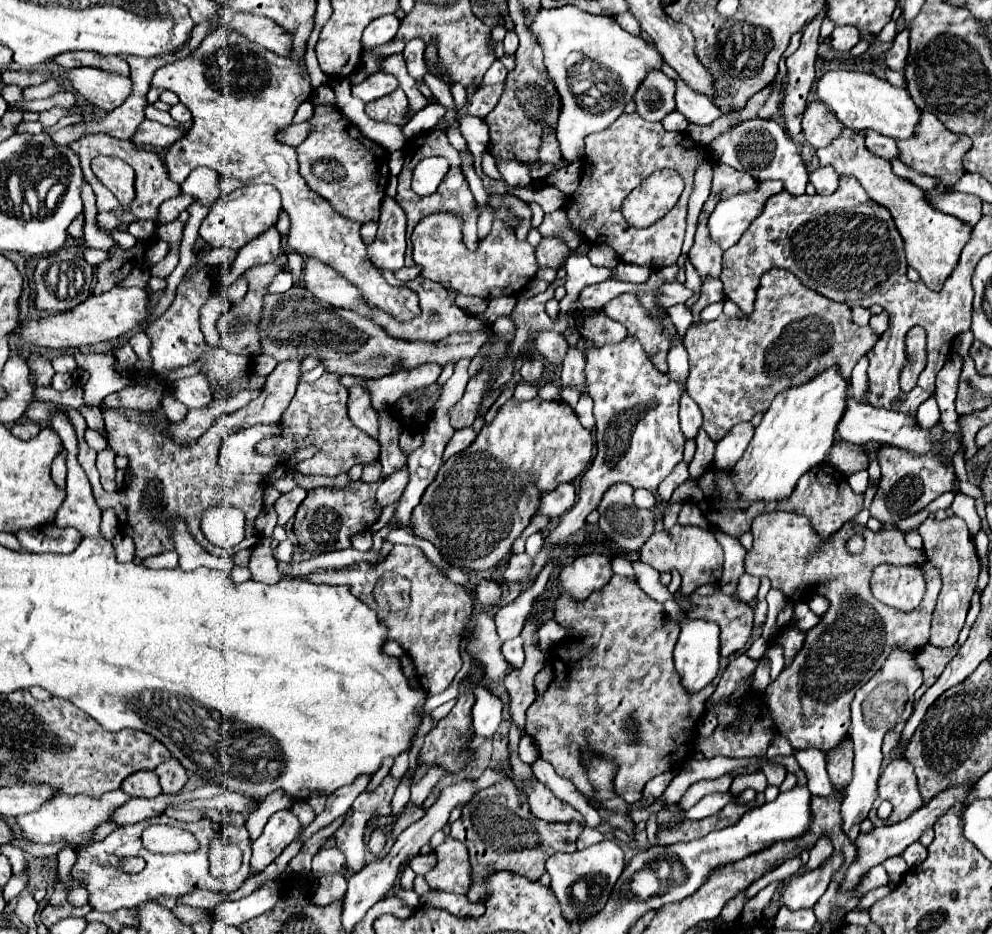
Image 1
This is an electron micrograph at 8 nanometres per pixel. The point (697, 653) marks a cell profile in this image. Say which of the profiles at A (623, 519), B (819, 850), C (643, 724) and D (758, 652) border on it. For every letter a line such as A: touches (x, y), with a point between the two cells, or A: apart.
A: apart
B: apart
C: touches (678, 672)
D: apart

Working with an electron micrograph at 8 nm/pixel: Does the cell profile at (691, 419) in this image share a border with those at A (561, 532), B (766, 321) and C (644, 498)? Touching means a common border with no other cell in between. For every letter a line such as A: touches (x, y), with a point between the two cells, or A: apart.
A: touches (679, 417)
B: touches (698, 407)
C: apart

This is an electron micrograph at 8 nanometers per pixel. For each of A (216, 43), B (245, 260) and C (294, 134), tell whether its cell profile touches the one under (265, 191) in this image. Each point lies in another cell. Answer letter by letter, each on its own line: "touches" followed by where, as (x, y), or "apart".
A: touches (271, 186)
B: touches (256, 236)
C: apart

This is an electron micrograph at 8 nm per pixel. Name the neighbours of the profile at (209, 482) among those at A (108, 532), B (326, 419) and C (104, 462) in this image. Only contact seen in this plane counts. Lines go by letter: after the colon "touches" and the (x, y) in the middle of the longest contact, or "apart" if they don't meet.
A: touches (114, 515)
B: touches (290, 400)
C: touches (100, 477)

